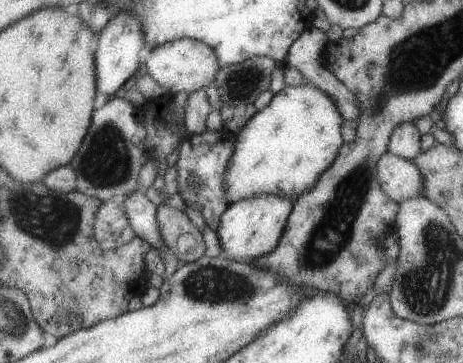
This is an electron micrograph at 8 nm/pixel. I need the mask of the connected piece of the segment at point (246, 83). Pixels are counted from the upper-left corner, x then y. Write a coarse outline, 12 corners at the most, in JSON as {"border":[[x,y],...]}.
{"border":[[255,56],[221,68],[222,105],[247,107],[269,90],[281,63]]}

